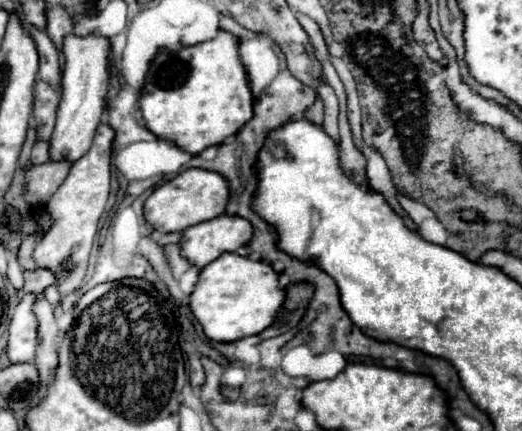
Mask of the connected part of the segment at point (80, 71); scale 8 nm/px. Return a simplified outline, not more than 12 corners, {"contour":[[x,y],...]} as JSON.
{"contour":[[63,40],[51,160],[91,146],[109,90],[111,42]]}

